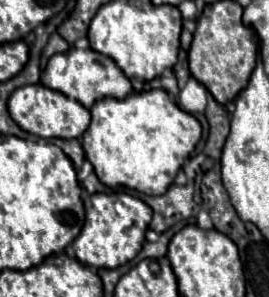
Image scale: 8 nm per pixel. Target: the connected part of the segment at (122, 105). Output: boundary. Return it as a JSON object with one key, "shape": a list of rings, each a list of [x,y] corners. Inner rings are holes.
{"shape":[[[166,90],[132,92],[122,100],[102,98],[90,112],[92,122],[82,136],[82,148],[96,176],[110,188],[126,186],[144,194],[166,192],[202,136],[200,122],[172,102]]]}

